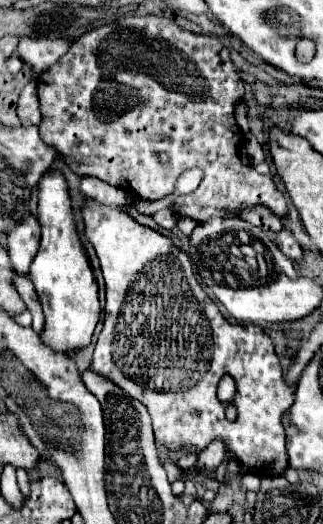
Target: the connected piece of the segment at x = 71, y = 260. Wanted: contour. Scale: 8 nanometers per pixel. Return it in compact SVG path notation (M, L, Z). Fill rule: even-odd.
M60 170L46 172L38 182L38 222L42 228L42 242L32 260L28 278L36 288L46 316L46 328L40 336L54 350L70 354L90 344L94 328L100 320L100 304L98 284L76 230L68 182Z

